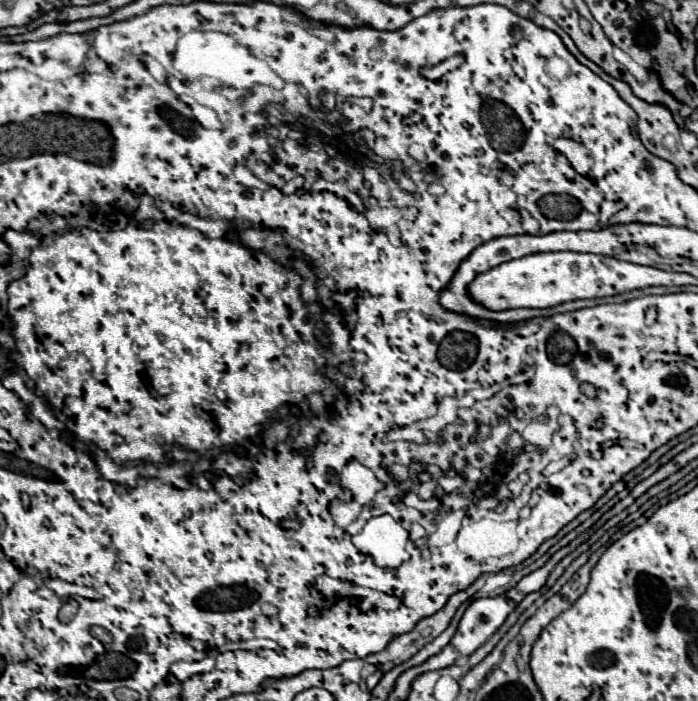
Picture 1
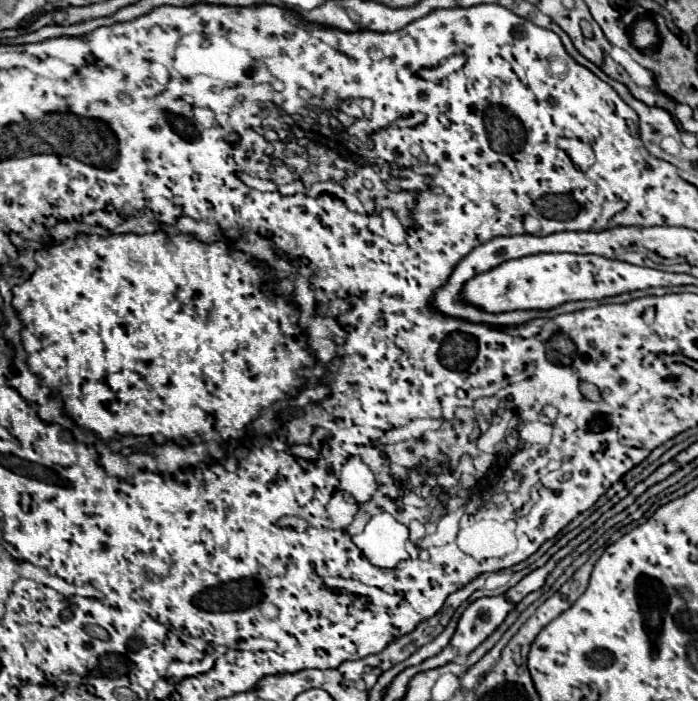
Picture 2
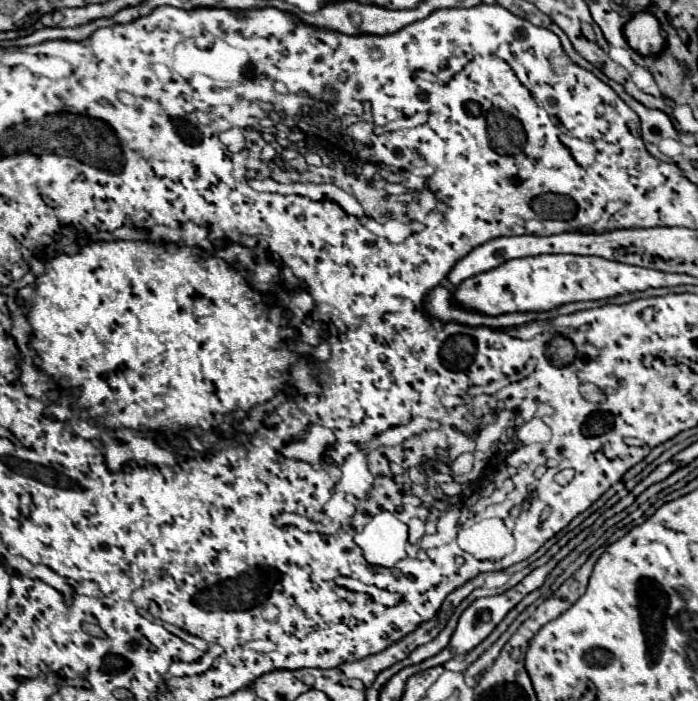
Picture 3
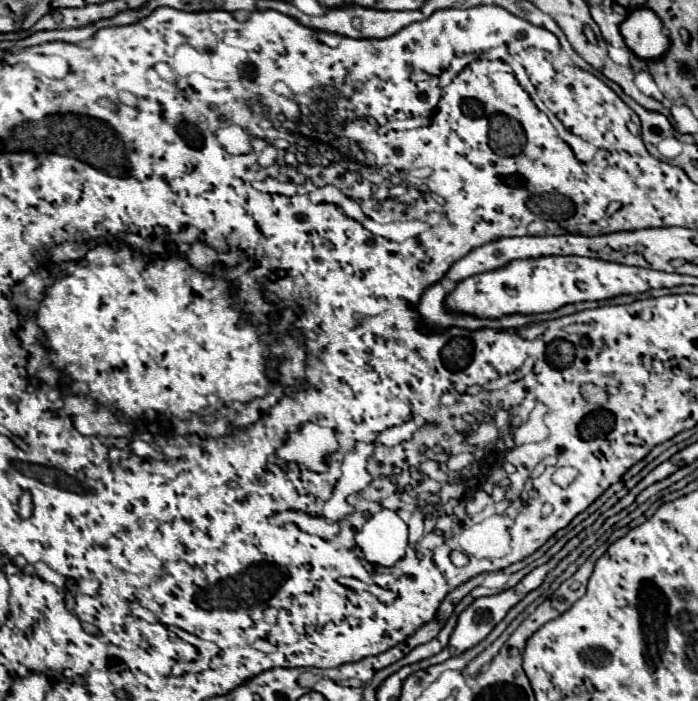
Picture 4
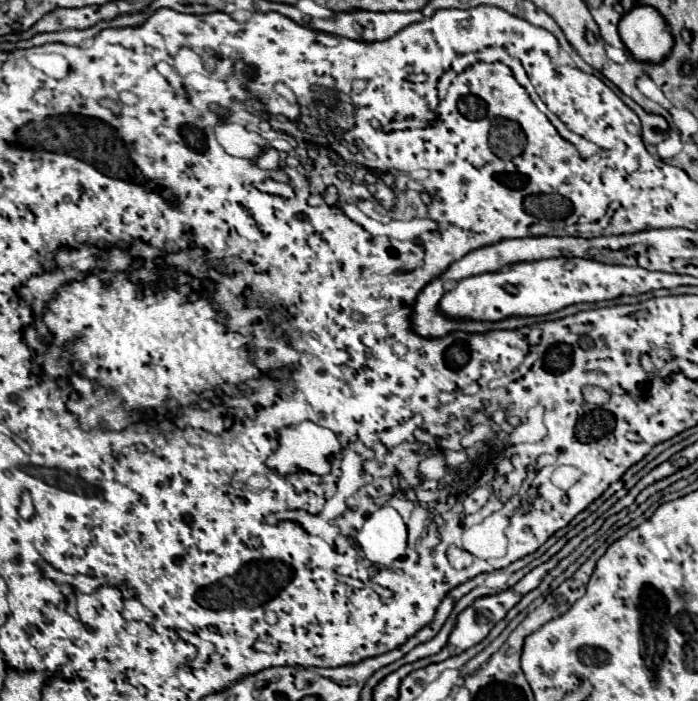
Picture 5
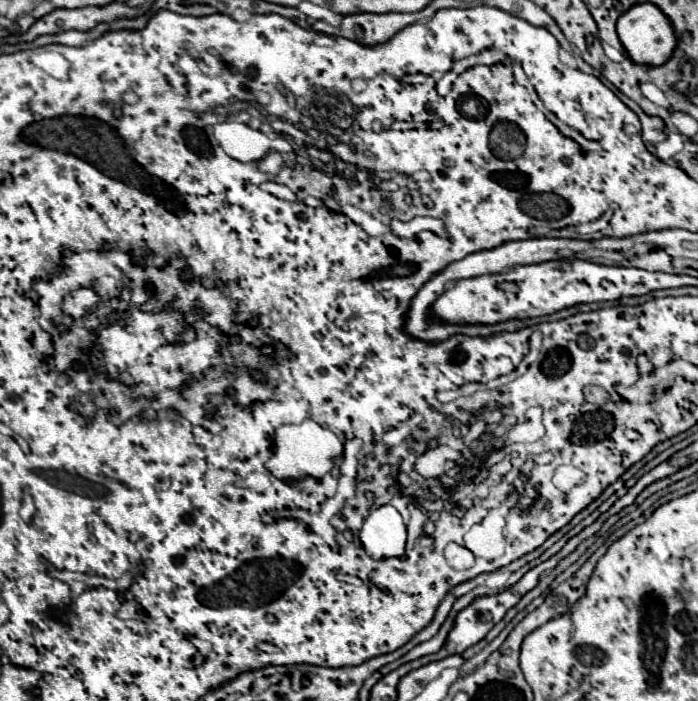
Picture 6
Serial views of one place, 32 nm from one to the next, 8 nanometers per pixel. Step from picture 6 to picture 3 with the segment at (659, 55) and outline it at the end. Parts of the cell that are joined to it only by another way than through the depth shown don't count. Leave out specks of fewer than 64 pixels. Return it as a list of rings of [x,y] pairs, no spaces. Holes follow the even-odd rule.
[[[652,12],[636,14],[630,24],[626,26],[626,38],[628,44],[640,52],[640,54],[658,54],[664,44],[664,36],[660,30],[660,24]]]

